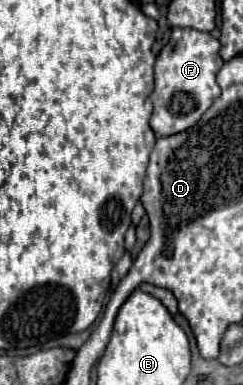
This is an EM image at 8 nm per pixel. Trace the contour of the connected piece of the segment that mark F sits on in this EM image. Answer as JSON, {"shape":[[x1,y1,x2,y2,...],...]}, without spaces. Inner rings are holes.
{"shape":[[173,28,169,44,159,52,155,62,155,90,151,94,153,116,149,122,155,136,171,136,191,128,221,94,215,80,219,68,223,66,219,48,219,40,209,32,195,28]]}

